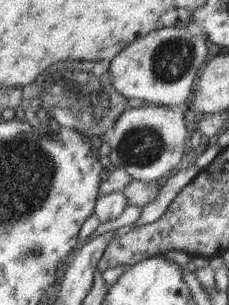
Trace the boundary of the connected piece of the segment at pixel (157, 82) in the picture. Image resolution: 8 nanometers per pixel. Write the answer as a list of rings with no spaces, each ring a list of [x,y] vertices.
[[[196,26],[166,27],[136,39],[112,58],[112,86],[124,97],[136,97],[150,104],[183,108],[196,86],[196,79],[206,64],[208,55],[206,33]]]

